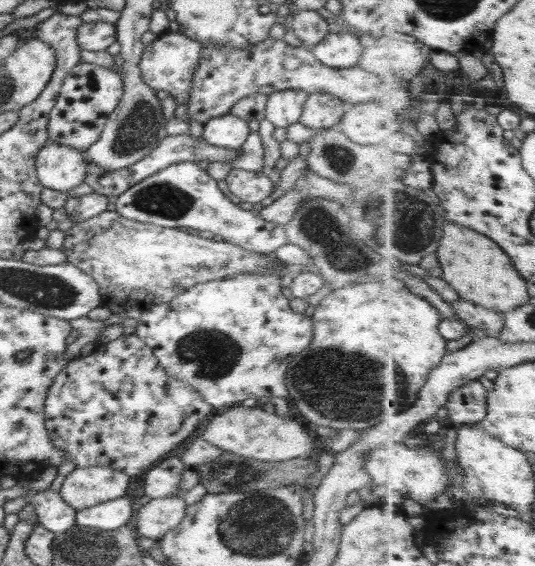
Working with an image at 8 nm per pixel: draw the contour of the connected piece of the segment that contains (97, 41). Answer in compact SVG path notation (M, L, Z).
M105 21L84 22L77 31L77 42L81 50L102 51L108 49L117 38L115 24Z

